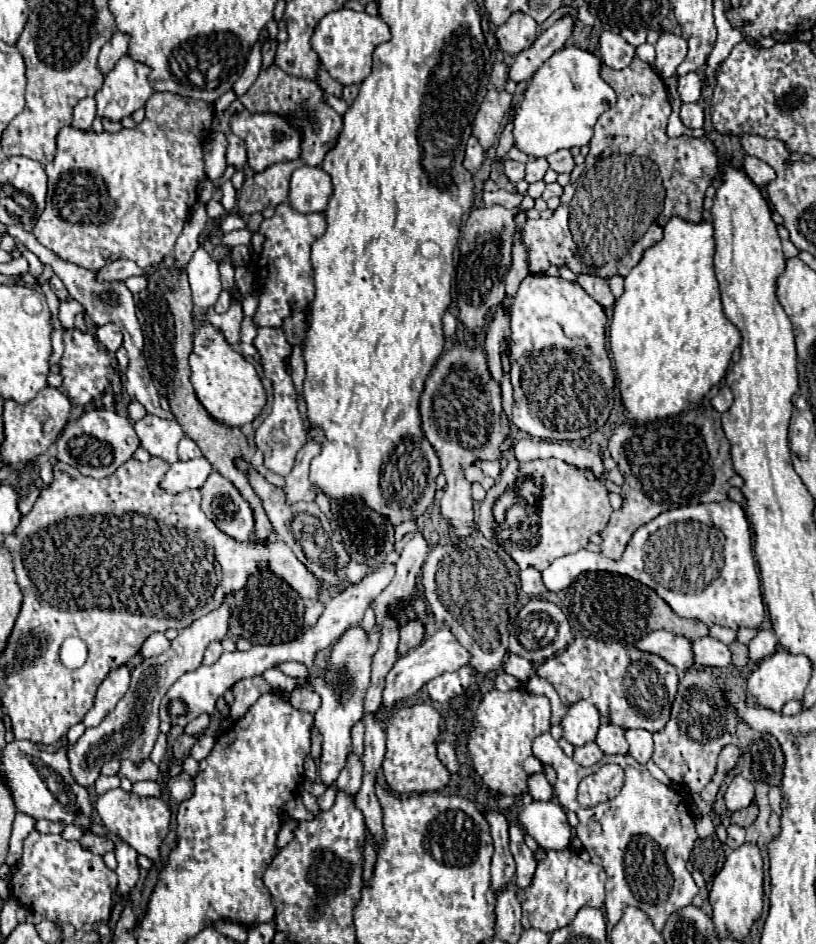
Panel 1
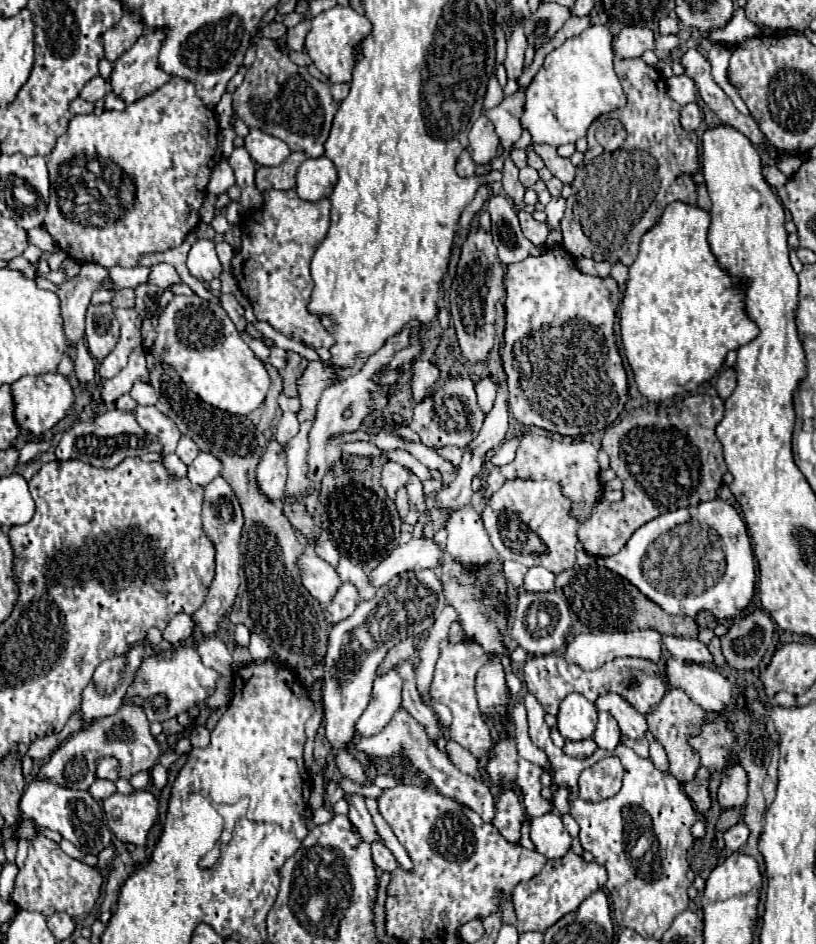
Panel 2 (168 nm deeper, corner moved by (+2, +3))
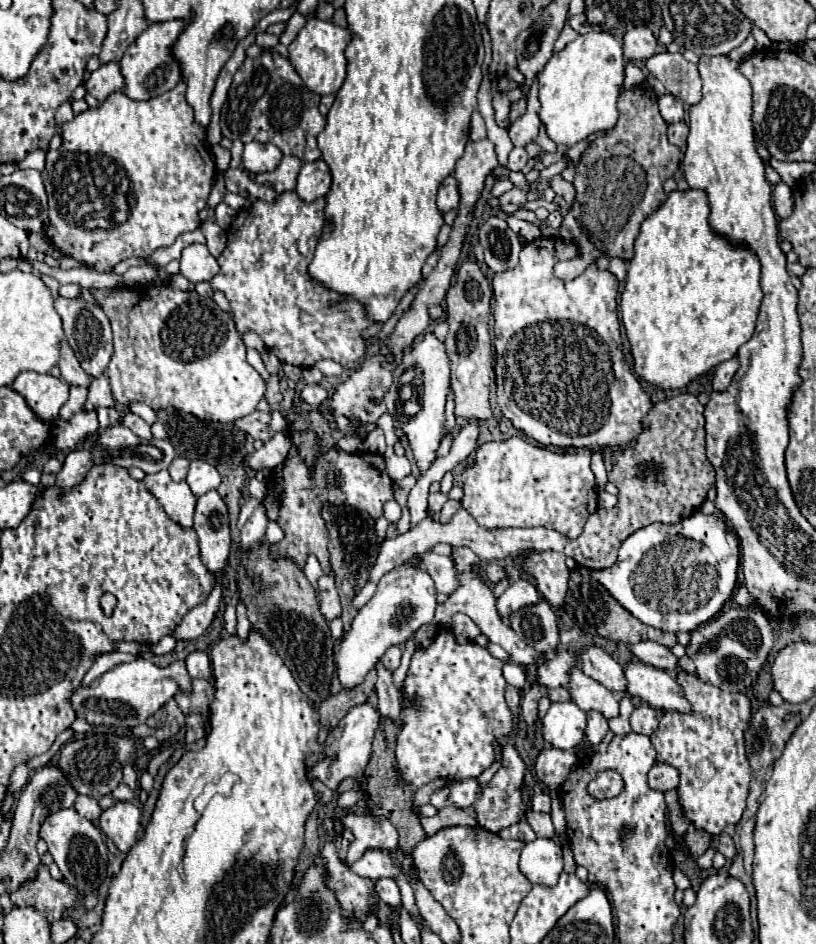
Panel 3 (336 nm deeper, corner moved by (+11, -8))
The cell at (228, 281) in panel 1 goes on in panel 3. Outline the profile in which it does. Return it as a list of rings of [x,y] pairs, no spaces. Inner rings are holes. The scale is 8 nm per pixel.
[[[204,221],[200,229],[202,229],[204,237],[206,237],[206,245],[208,245],[210,253],[214,257],[218,257],[226,247],[226,231],[222,227],[218,227],[214,221]]]

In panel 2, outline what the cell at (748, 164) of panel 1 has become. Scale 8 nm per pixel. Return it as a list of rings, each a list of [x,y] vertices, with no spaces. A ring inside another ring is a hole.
[[[769,164],[763,166],[763,176],[765,176],[767,184],[771,184],[773,188],[779,188],[779,186],[783,186],[787,182],[787,176],[783,176],[775,166],[769,166]]]

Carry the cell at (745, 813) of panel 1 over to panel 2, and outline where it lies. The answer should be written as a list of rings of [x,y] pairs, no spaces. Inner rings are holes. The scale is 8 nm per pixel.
[[[729,808],[729,810],[725,810],[725,812],[719,816],[717,828],[719,828],[721,832],[725,832],[725,830],[729,830],[731,826],[735,826],[735,824],[741,822],[741,820],[743,820],[741,810],[739,810],[739,808]]]

